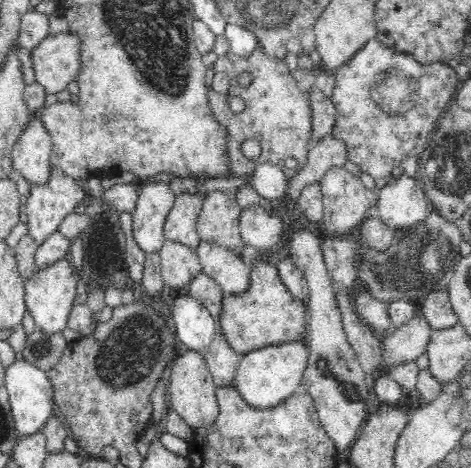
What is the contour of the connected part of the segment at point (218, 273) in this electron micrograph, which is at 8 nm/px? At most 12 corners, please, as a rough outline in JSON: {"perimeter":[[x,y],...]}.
{"perimeter":[[200,240],[202,271],[225,296],[248,288],[250,267],[227,246]]}

